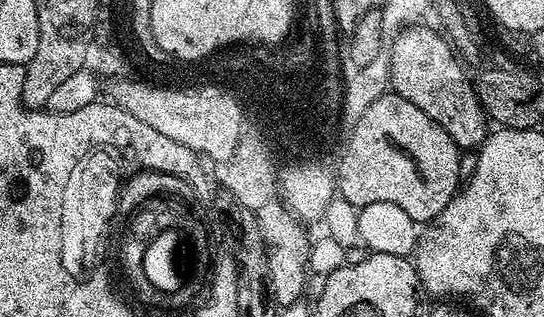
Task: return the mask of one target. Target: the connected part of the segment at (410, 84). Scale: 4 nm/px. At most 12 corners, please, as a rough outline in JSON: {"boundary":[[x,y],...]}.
{"boundary":[[426,24],[394,34],[390,88],[459,150],[489,118],[456,50]]}

